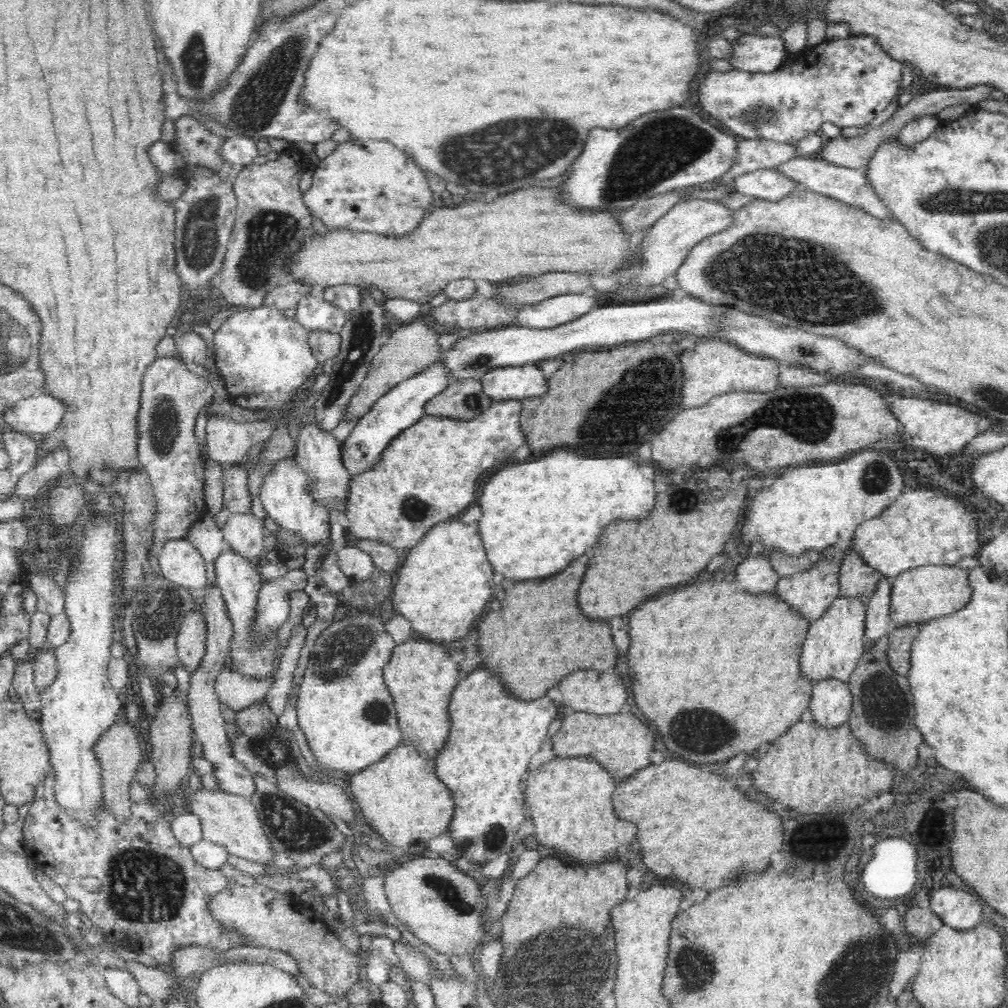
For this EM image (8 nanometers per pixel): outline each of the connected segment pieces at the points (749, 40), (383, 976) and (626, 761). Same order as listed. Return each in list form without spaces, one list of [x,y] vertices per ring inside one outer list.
[[[744,33],[730,42],[734,56],[733,68],[753,73],[770,73],[780,70],[789,61],[790,52],[778,36]]]
[[[384,936],[373,937],[367,952],[369,966],[366,968],[366,978],[376,985],[384,984],[390,980],[390,969],[399,966],[393,941]]]
[[[628,709],[602,716],[594,712],[574,711],[574,714],[563,718],[561,727],[552,738],[554,755],[594,757],[616,780],[624,779],[650,764],[650,753],[656,742],[656,734],[652,728]]]

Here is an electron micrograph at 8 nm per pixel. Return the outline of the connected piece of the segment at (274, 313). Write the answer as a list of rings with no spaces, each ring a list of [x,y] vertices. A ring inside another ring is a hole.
[[[268,306],[248,308],[248,310],[236,311],[229,315],[216,330],[214,338],[214,360],[216,360],[217,371],[224,382],[227,397],[234,404],[244,410],[252,412],[264,412],[264,422],[272,422],[278,426],[286,420],[308,421],[304,412],[294,410],[297,401],[307,394],[309,387],[308,378],[313,376],[314,370],[318,368],[318,360],[312,352],[309,344],[309,331],[298,319],[290,319],[284,316],[283,311]]]

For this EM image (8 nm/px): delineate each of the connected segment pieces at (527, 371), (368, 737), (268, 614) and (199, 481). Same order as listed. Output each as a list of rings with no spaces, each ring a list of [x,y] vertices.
[[[537,363],[492,369],[480,379],[484,392],[494,401],[542,396],[549,380]]]
[[[361,610],[343,619],[336,619],[316,638],[310,654],[308,668],[297,699],[300,729],[307,738],[316,761],[332,770],[343,770],[353,775],[372,764],[385,760],[394,748],[405,742],[399,726],[395,700],[384,679],[384,668],[390,662],[396,641],[386,630],[386,625],[374,610]]]
[[[290,569],[282,576],[263,580],[257,606],[257,624],[254,626],[256,636],[264,636],[280,628],[290,614],[292,592],[304,590],[307,575],[304,570]]]
[[[176,355],[154,360],[154,364],[145,372],[140,412],[138,412],[140,440],[138,440],[137,457],[148,474],[156,497],[158,514],[154,520],[154,544],[152,546],[156,555],[162,552],[162,547],[168,540],[184,539],[190,528],[209,514],[205,501],[206,468],[200,444],[194,435],[194,427],[198,411],[214,398],[213,394],[214,389],[210,380],[188,370]]]

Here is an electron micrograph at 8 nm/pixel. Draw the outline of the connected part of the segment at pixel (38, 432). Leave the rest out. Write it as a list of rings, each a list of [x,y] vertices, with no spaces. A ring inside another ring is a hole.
[[[38,393],[3,409],[2,420],[16,432],[39,437],[58,428],[64,409],[59,400]]]

